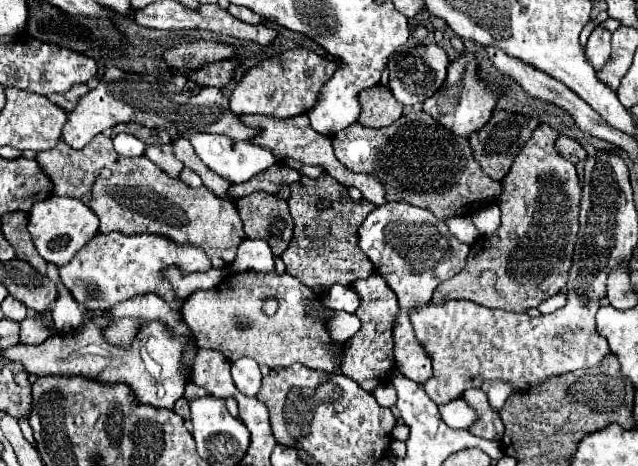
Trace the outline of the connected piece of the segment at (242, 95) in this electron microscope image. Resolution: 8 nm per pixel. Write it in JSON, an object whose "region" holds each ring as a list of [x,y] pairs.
{"region":[[[305,47],[267,57],[245,71],[241,81],[235,85],[233,93],[229,95],[229,107],[235,115],[259,113],[259,115],[271,115],[279,119],[307,113],[309,107],[317,103],[323,85],[337,69],[339,69],[339,61],[321,57],[315,51]]]}

